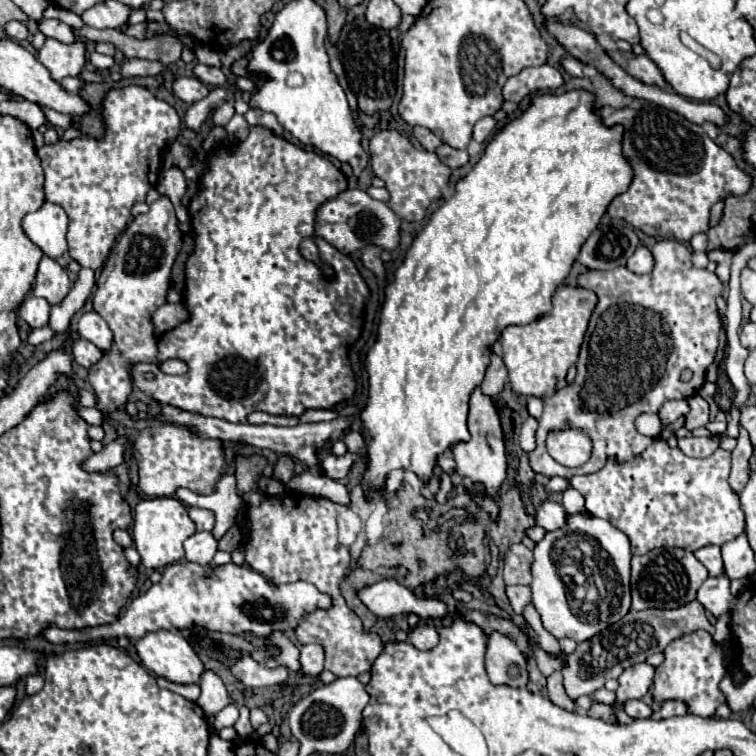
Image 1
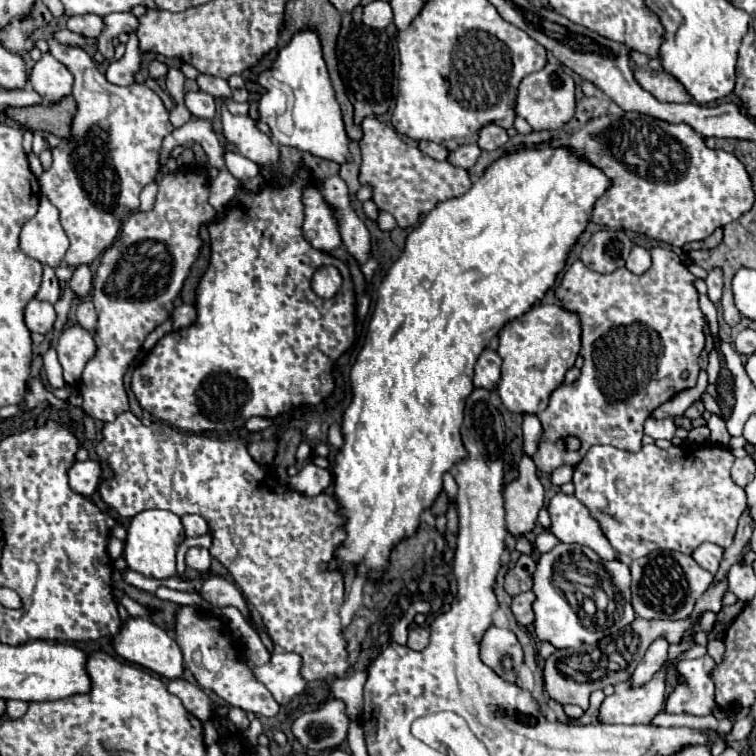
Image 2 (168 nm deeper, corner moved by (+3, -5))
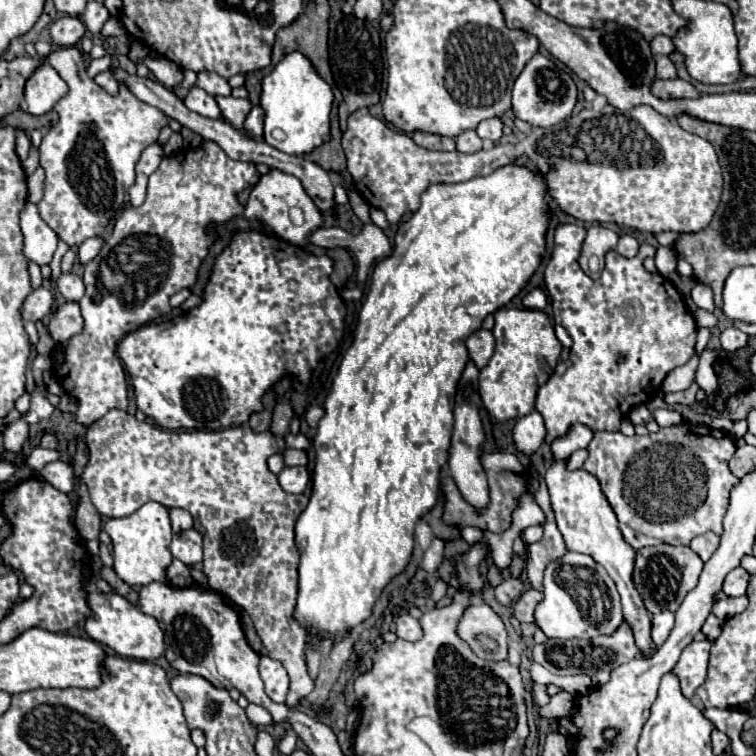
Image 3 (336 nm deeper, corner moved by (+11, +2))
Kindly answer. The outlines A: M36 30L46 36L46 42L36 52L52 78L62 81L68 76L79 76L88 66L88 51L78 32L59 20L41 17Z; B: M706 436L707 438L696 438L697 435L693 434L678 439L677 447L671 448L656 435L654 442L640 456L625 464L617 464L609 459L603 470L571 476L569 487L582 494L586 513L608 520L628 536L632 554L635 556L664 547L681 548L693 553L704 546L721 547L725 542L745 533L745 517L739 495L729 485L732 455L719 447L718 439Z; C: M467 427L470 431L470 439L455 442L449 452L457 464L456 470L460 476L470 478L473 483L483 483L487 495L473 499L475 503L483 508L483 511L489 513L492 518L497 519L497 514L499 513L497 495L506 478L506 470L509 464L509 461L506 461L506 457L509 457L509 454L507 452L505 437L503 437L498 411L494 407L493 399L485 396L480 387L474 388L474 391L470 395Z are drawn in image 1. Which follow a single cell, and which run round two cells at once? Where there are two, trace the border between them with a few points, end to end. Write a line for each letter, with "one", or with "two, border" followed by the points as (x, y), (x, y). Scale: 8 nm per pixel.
A: two, border (46, 37), (53, 37), (66, 43), (78, 38)
B: two, border (676, 447), (679, 447), (692, 457), (705, 457), (718, 447)
C: one

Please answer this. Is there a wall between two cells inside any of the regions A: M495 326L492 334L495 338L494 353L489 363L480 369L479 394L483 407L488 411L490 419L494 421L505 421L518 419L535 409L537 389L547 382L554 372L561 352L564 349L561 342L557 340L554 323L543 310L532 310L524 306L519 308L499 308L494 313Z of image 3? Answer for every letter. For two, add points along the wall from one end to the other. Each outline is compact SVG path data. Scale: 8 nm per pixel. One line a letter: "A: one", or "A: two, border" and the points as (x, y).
A: one

